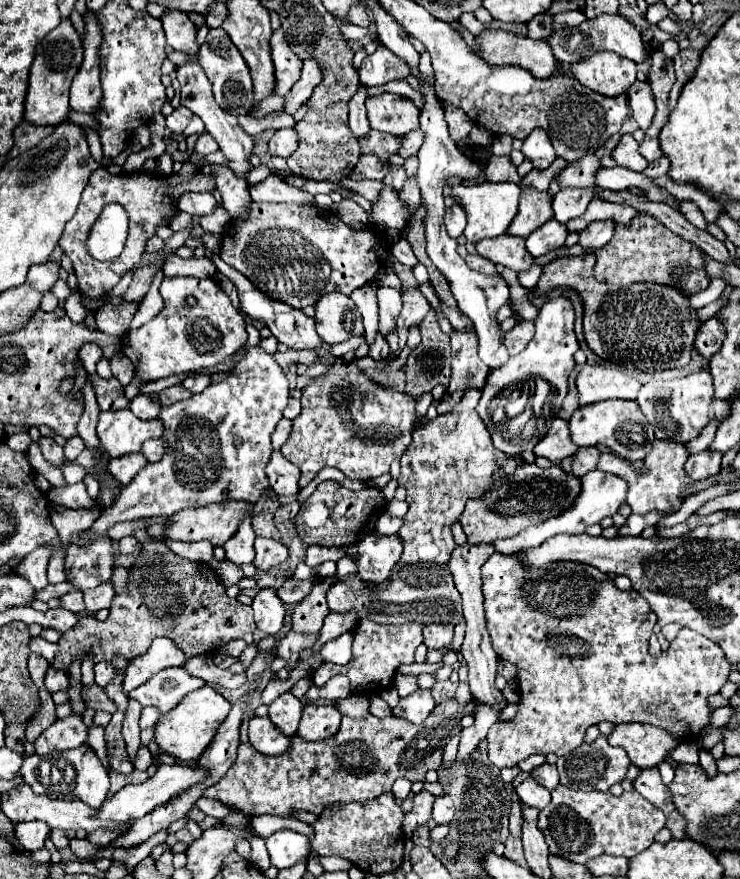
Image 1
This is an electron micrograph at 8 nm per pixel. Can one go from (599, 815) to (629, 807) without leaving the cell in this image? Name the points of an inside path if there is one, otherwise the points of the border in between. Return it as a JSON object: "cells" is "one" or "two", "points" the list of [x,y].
{"cells":"one","points":[[612,823]]}

